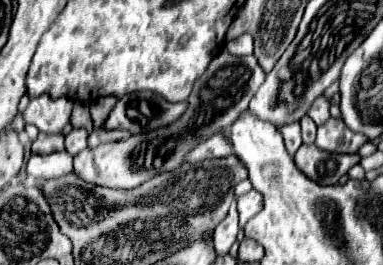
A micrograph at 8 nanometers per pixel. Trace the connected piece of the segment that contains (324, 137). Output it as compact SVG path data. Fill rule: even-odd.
M330 117L324 125L318 127L316 147L330 153L356 153L366 143L362 133L350 131L342 119Z

